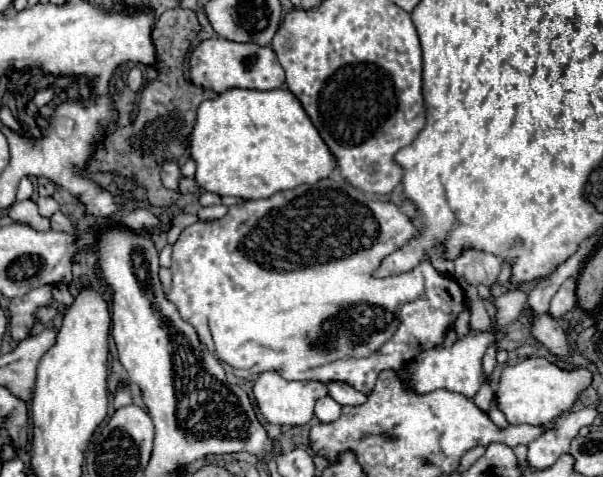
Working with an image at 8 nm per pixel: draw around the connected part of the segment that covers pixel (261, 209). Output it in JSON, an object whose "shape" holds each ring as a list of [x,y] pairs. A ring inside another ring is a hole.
{"shape":[[[324,178],[324,180],[318,180],[316,184],[302,184],[302,186],[296,186],[292,190],[276,192],[274,196],[264,198],[264,200],[244,200],[242,204],[230,206],[226,216],[222,216],[220,220],[196,222],[192,226],[188,226],[186,230],[182,230],[178,242],[174,244],[174,252],[172,252],[172,266],[170,266],[170,270],[172,270],[172,286],[166,292],[166,298],[178,308],[182,320],[192,324],[196,332],[198,332],[199,338],[205,329],[211,332],[217,359],[220,363],[226,363],[231,366],[238,378],[245,378],[246,376],[247,379],[253,379],[263,372],[274,371],[278,372],[286,380],[304,380],[304,374],[308,370],[316,368],[316,366],[324,366],[324,364],[330,364],[330,362],[336,362],[336,360],[342,360],[342,358],[366,358],[366,356],[374,354],[396,332],[396,328],[400,324],[400,318],[398,318],[400,306],[408,304],[408,302],[412,302],[416,298],[426,296],[432,288],[436,288],[436,292],[440,292],[442,286],[448,282],[446,290],[442,290],[440,294],[448,294],[452,298],[456,316],[462,312],[462,308],[464,308],[462,306],[462,296],[464,296],[462,288],[452,278],[440,276],[432,268],[430,260],[424,260],[412,272],[402,274],[402,276],[390,276],[390,278],[374,278],[372,276],[372,272],[380,266],[382,258],[392,254],[392,250],[398,250],[414,234],[418,234],[416,224],[406,214],[402,214],[392,202],[370,202],[370,198],[364,192],[356,190],[354,186],[338,184],[332,178]]]}

